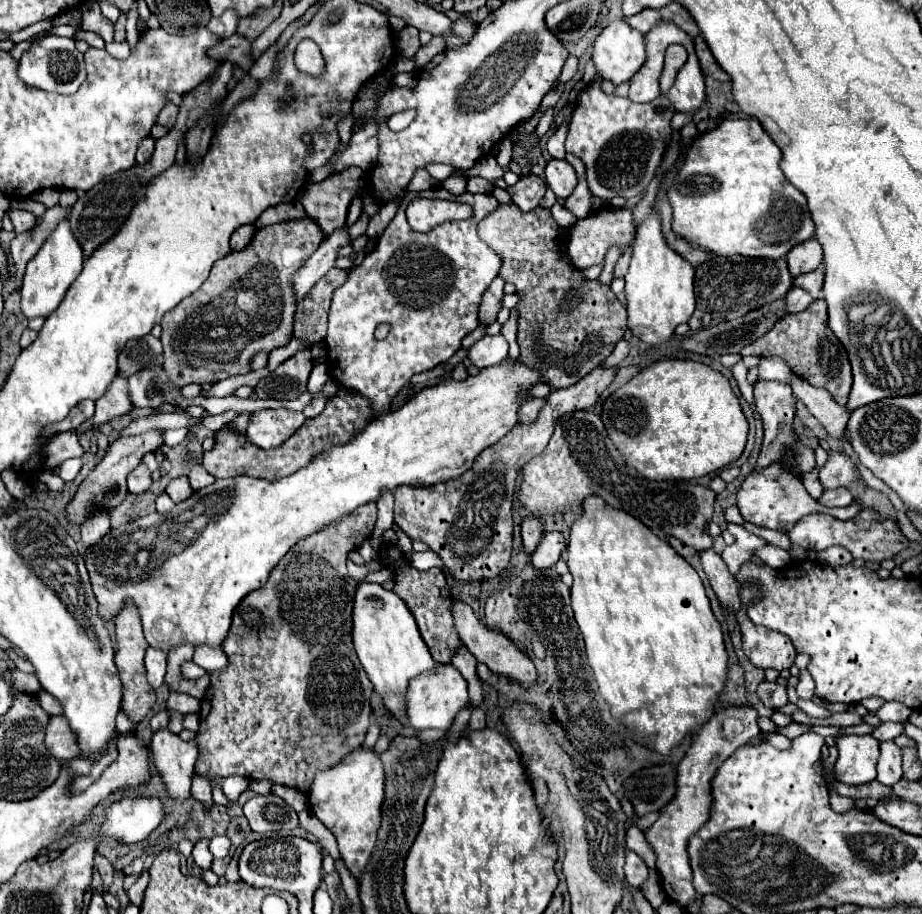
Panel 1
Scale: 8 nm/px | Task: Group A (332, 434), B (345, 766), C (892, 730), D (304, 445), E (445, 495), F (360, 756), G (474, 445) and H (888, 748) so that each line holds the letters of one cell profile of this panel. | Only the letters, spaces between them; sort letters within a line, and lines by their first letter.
A D
B F
C
E
G
H

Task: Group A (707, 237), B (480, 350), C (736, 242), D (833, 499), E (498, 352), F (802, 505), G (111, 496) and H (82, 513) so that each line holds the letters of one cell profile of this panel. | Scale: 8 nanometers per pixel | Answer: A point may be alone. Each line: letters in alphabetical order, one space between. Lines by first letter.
A C
B E
D
F
G H

